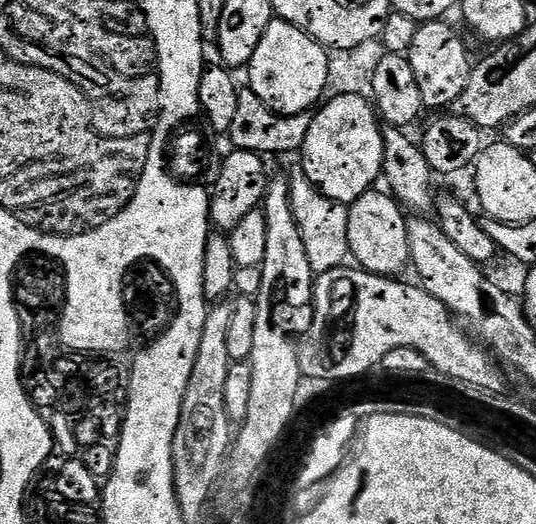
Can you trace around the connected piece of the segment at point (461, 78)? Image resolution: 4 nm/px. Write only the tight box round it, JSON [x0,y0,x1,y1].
[405,19,473,110]

